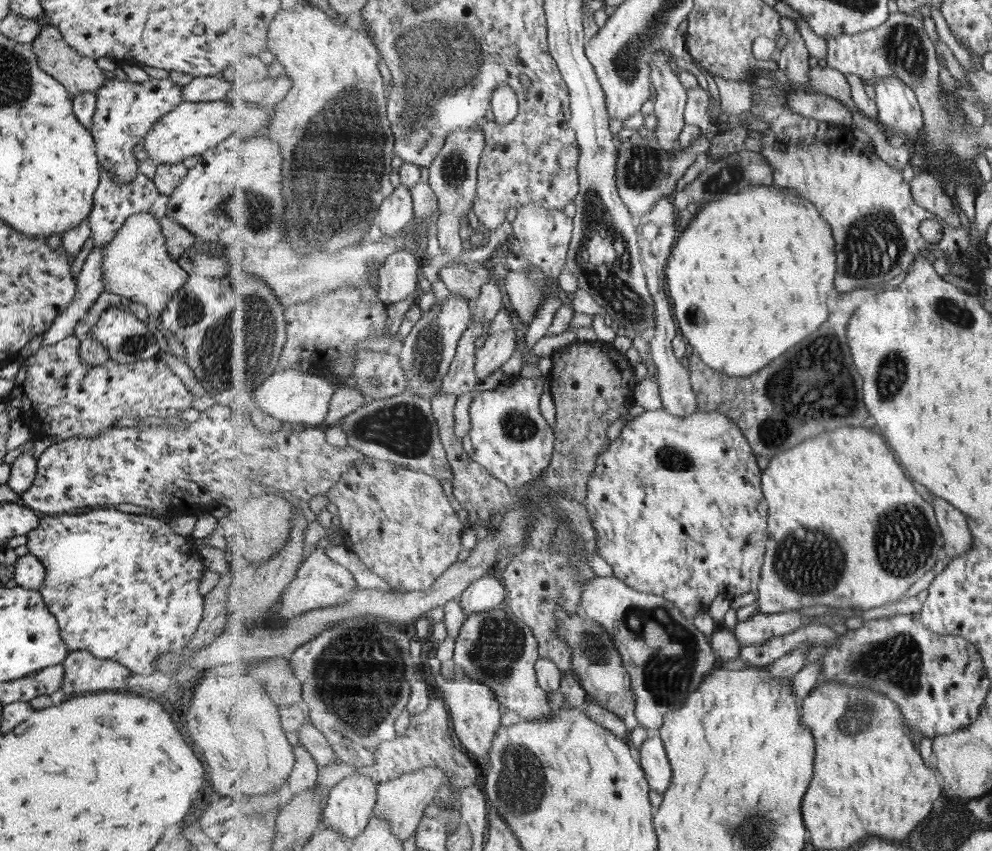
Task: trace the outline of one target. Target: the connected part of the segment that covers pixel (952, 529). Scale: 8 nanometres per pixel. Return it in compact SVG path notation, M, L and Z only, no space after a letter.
M933 496L933 506L937 510L939 526L941 526L946 540L944 555L934 566L934 572L938 575L945 570L951 559L965 554L972 547L974 535L963 512L959 512L955 506L951 506L949 502L945 502L943 498L937 498L937 496Z

